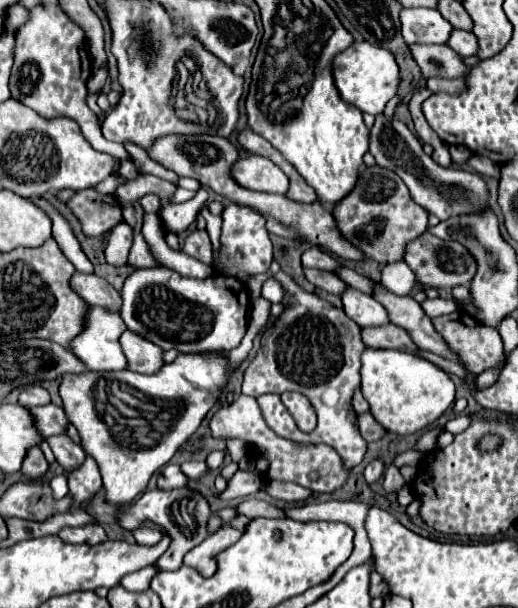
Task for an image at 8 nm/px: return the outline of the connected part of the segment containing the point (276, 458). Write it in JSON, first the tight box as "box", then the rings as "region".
{"box":[210,395,348,493],"region":[[[240,395],[232,405],[222,407],[216,411],[216,415],[210,421],[210,431],[214,437],[228,439],[228,437],[238,437],[242,439],[248,447],[260,447],[254,449],[258,455],[268,457],[270,469],[266,473],[266,479],[280,479],[280,481],[290,481],[298,483],[314,493],[330,493],[338,487],[344,485],[348,479],[348,471],[342,467],[342,459],[336,455],[336,451],[328,445],[292,445],[292,441],[278,437],[264,421],[260,405],[254,397]]]}

